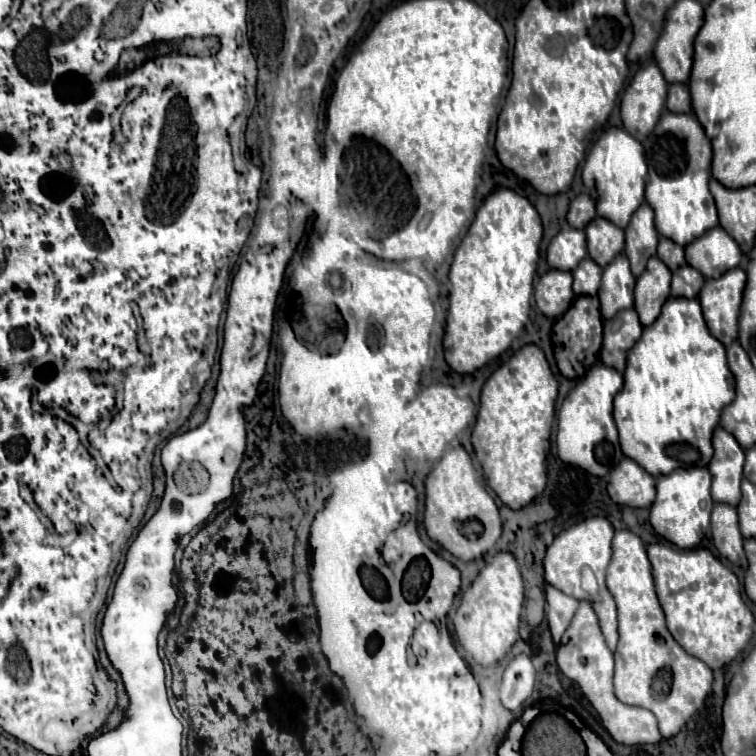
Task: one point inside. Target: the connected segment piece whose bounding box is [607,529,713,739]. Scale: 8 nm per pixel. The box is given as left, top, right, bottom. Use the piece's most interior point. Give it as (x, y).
(652, 670)

